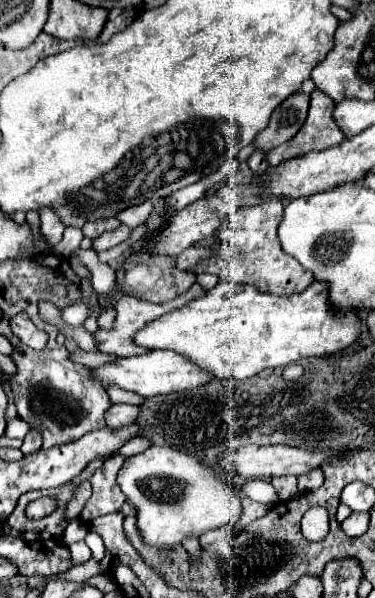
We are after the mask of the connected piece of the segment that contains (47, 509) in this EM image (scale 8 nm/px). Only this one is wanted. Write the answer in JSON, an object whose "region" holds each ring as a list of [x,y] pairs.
{"region":[[[45,497],[31,502],[26,508],[27,518],[39,520],[56,510],[56,498]]]}

